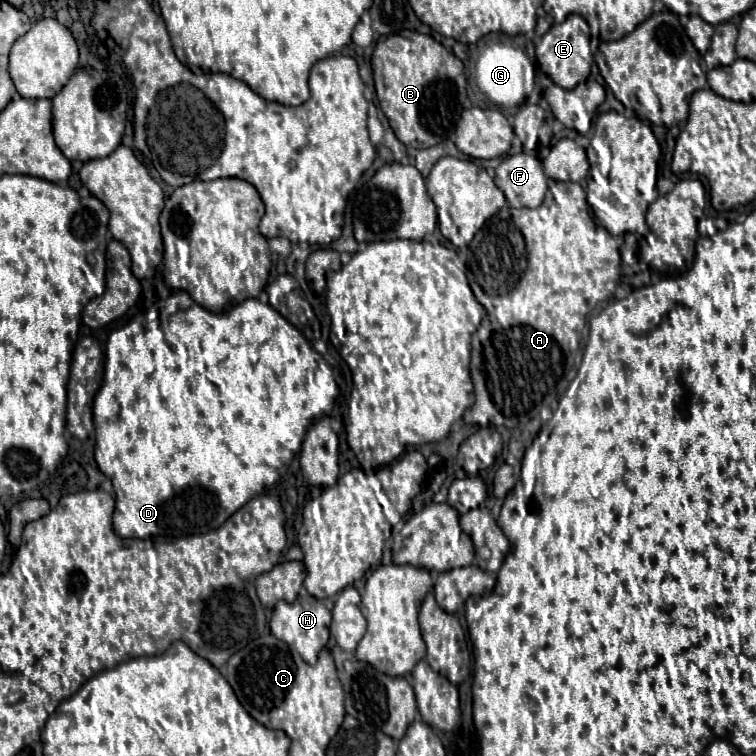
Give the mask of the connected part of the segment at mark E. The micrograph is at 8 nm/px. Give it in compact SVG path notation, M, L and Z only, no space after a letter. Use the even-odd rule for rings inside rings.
M572 14L562 22L554 24L536 46L537 67L548 74L558 86L574 88L578 82L586 80L590 75L593 53L590 48L590 28L586 20L578 14Z

